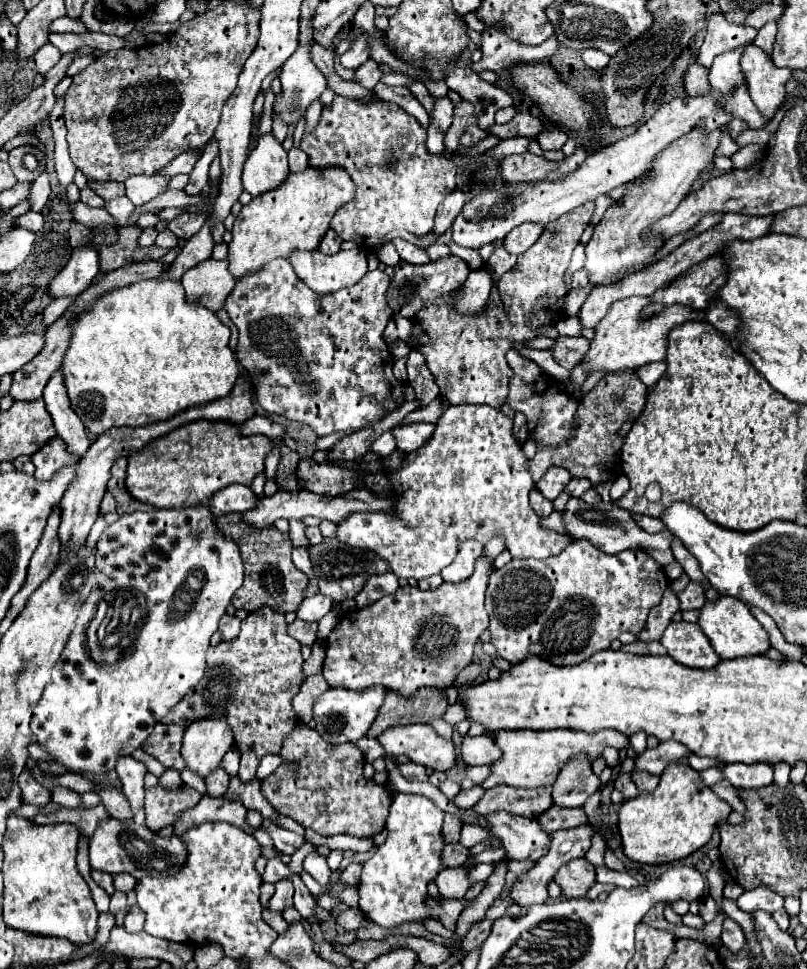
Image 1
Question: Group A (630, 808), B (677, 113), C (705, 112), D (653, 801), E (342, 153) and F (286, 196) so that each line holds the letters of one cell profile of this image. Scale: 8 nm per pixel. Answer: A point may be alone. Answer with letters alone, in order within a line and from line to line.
A D
B C
E
F

